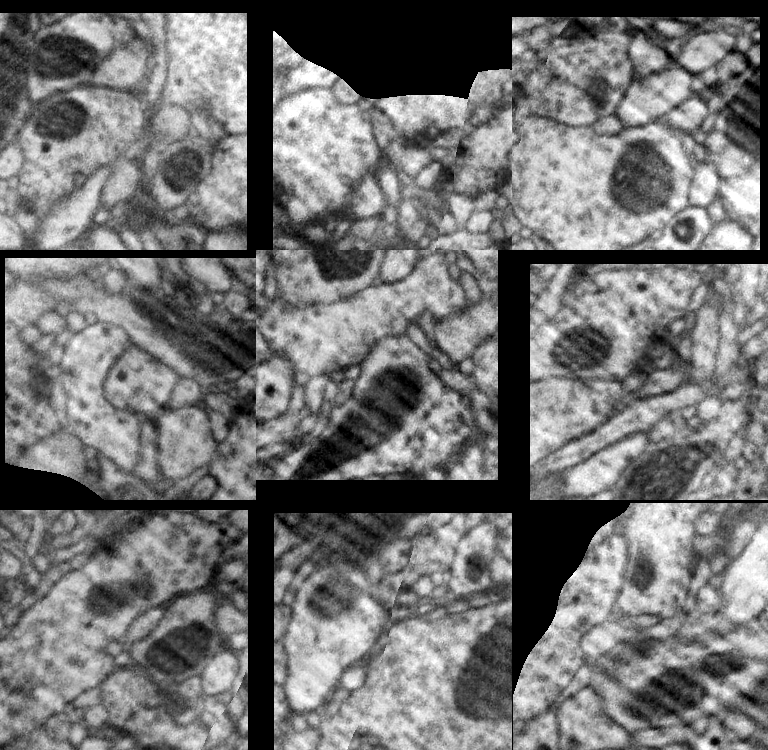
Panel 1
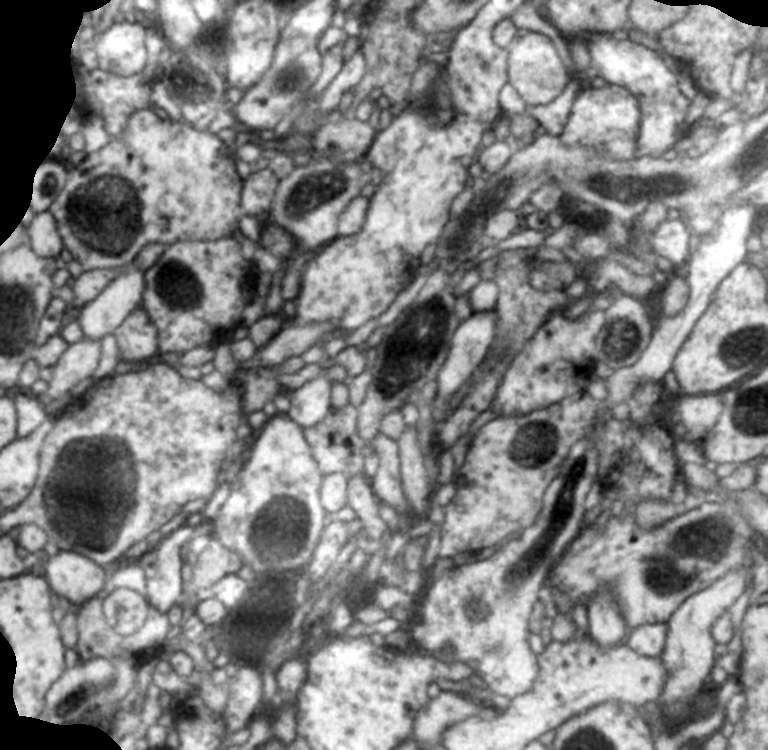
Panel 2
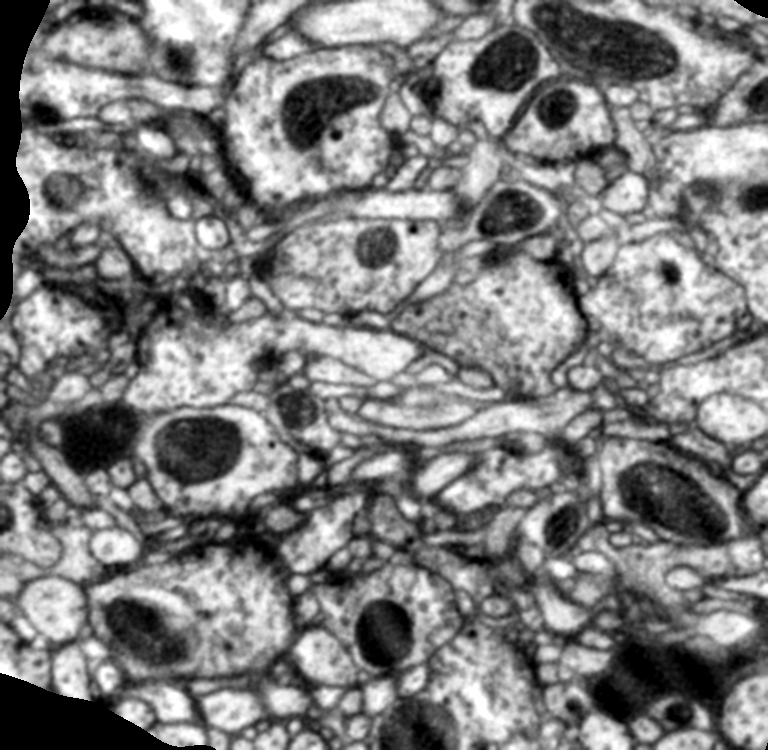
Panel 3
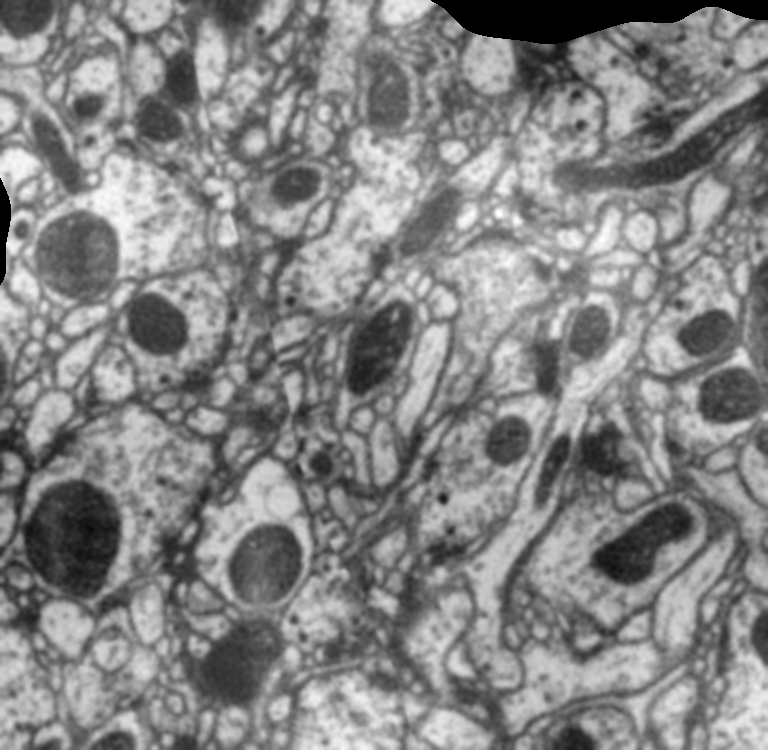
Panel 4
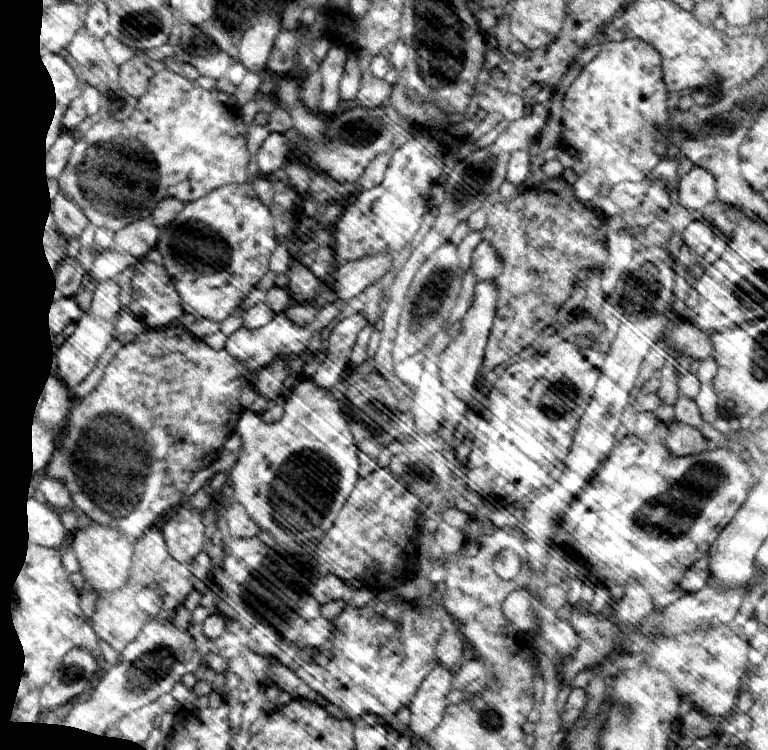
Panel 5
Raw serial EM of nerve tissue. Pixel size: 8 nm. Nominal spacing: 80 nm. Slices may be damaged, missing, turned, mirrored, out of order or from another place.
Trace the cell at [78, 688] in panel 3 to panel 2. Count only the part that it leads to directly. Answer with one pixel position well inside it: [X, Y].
[3, 563]

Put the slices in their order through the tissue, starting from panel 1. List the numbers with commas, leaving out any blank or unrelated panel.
1, 2, 4, 5, 3

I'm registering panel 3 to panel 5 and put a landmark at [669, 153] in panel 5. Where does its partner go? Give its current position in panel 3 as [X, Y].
[650, 237]

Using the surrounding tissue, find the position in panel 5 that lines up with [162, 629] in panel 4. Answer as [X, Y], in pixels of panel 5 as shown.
[203, 552]

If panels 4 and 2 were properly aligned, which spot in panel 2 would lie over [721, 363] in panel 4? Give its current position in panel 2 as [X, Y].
[749, 376]

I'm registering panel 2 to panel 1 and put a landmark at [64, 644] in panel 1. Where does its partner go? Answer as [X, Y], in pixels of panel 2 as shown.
[418, 169]

